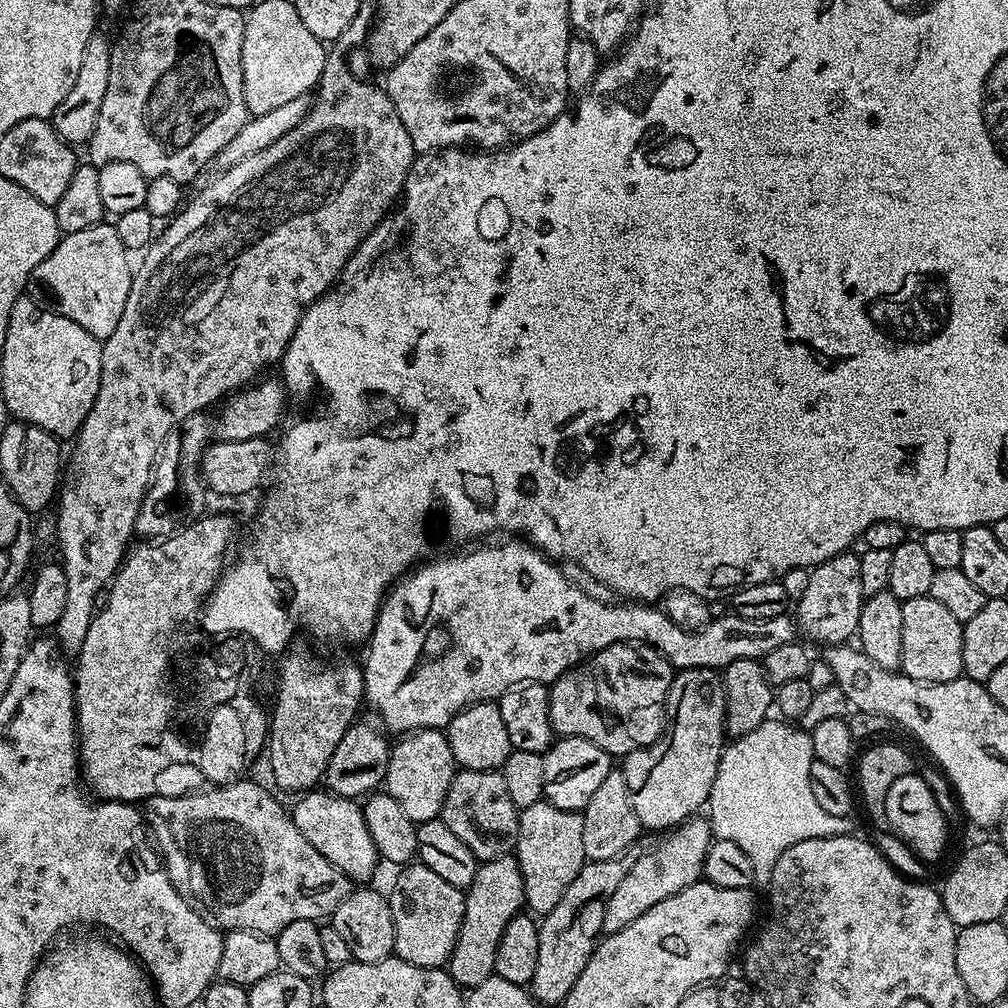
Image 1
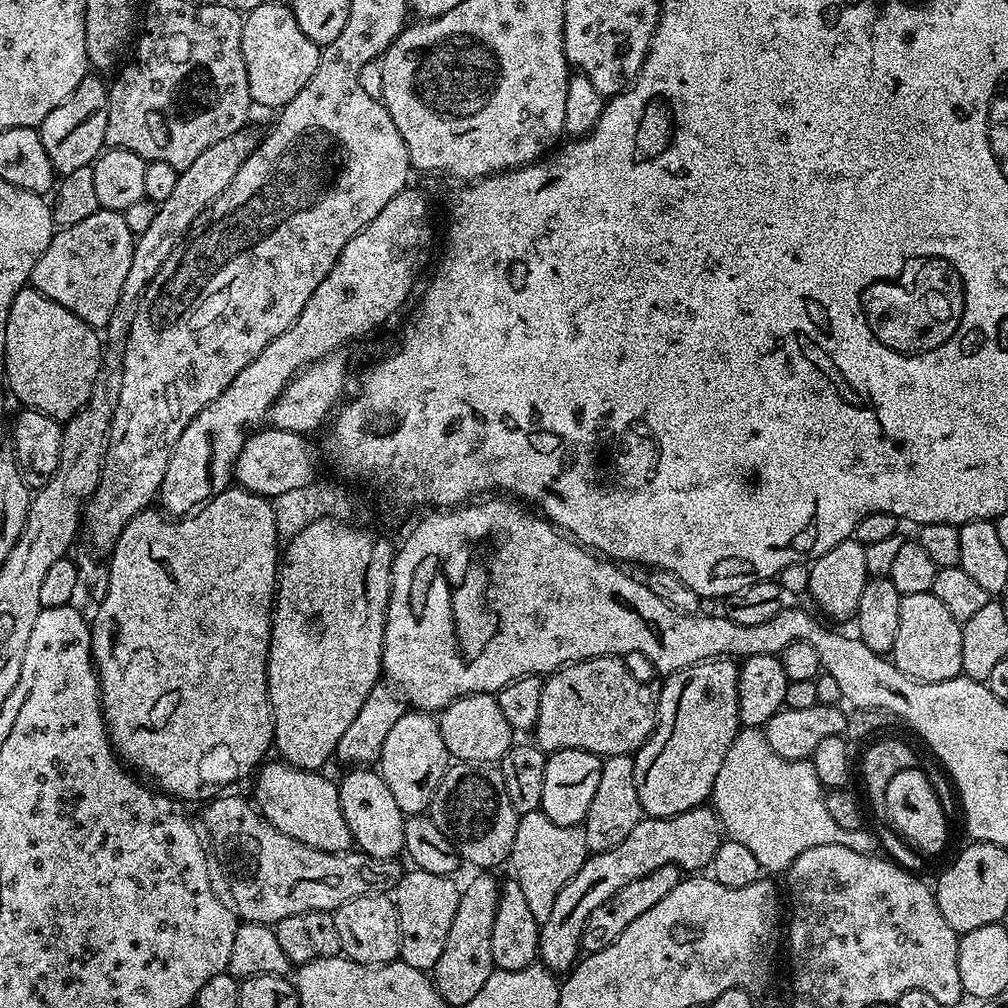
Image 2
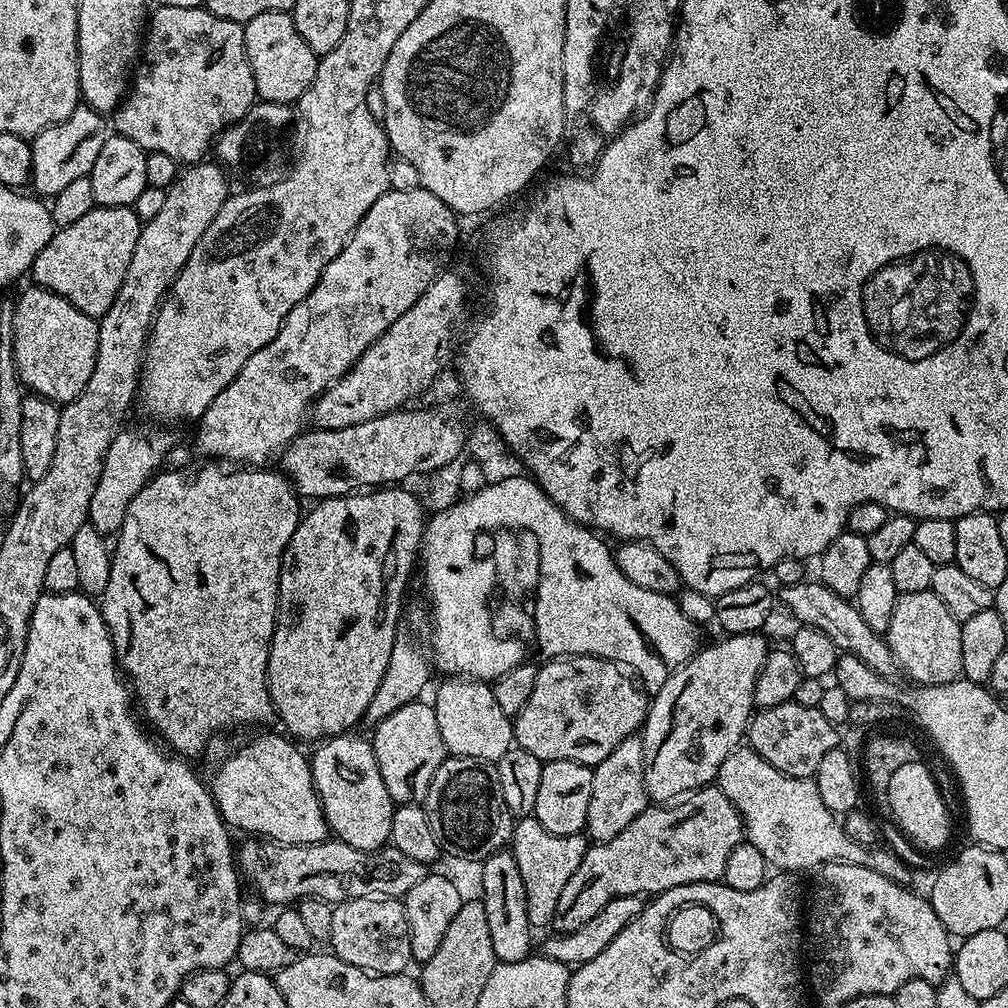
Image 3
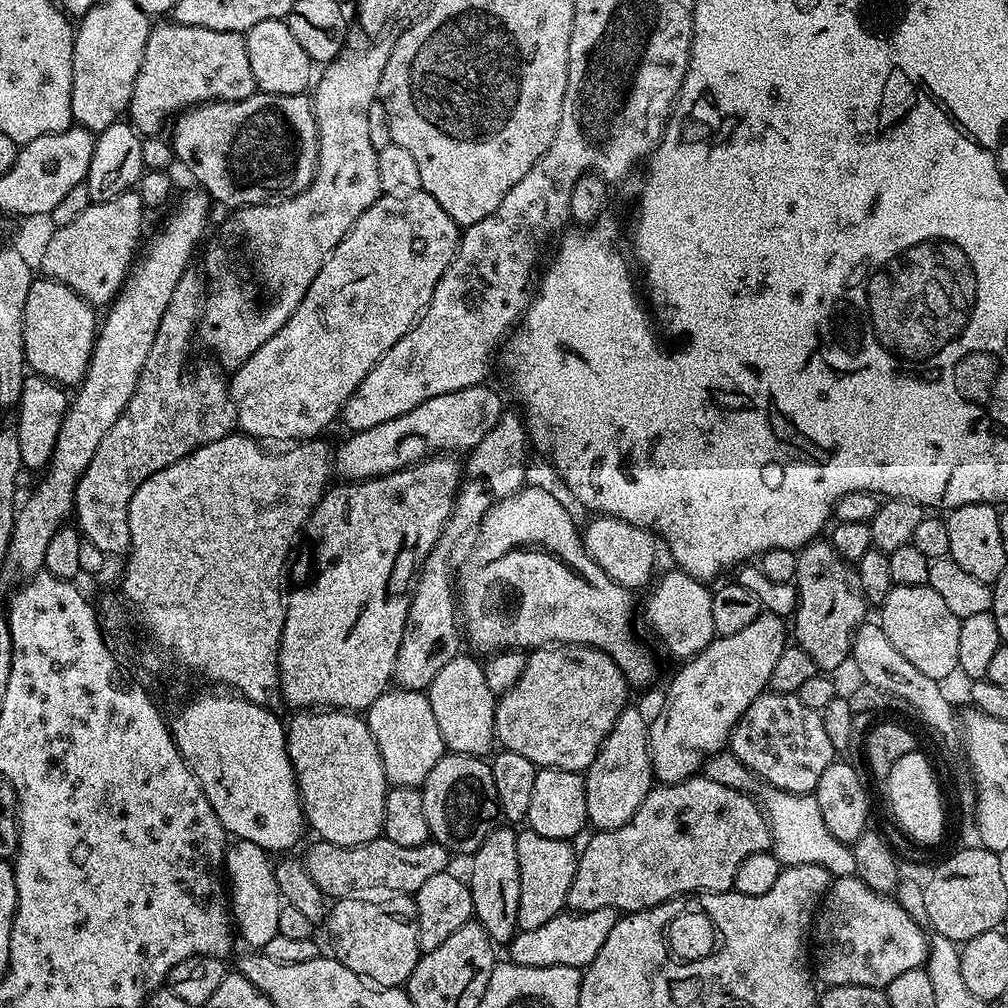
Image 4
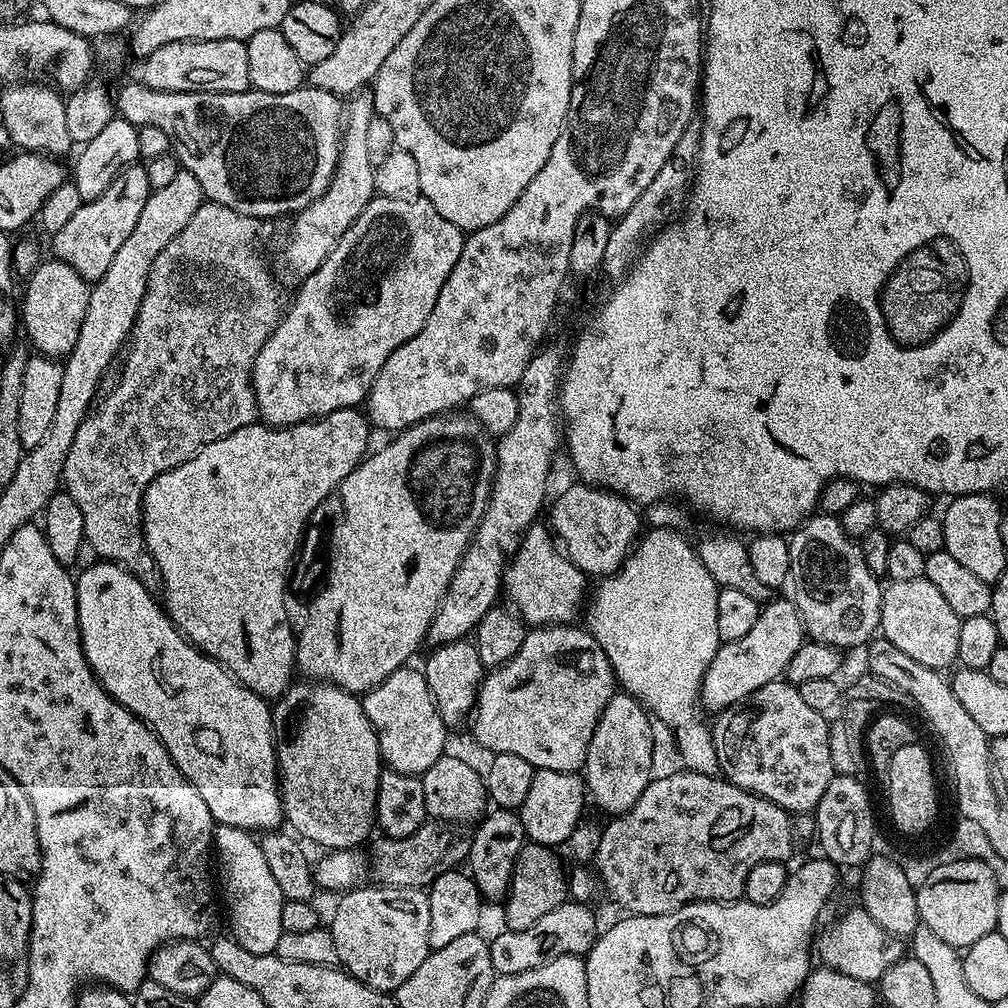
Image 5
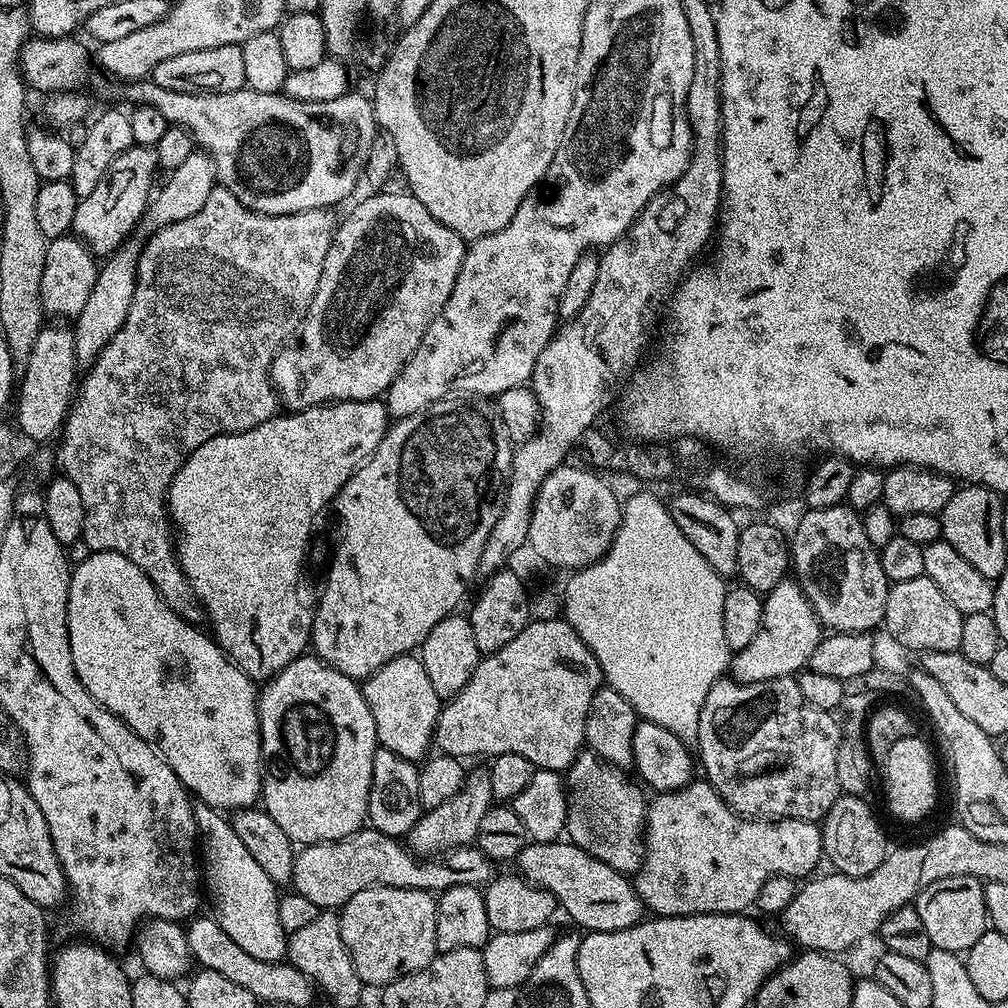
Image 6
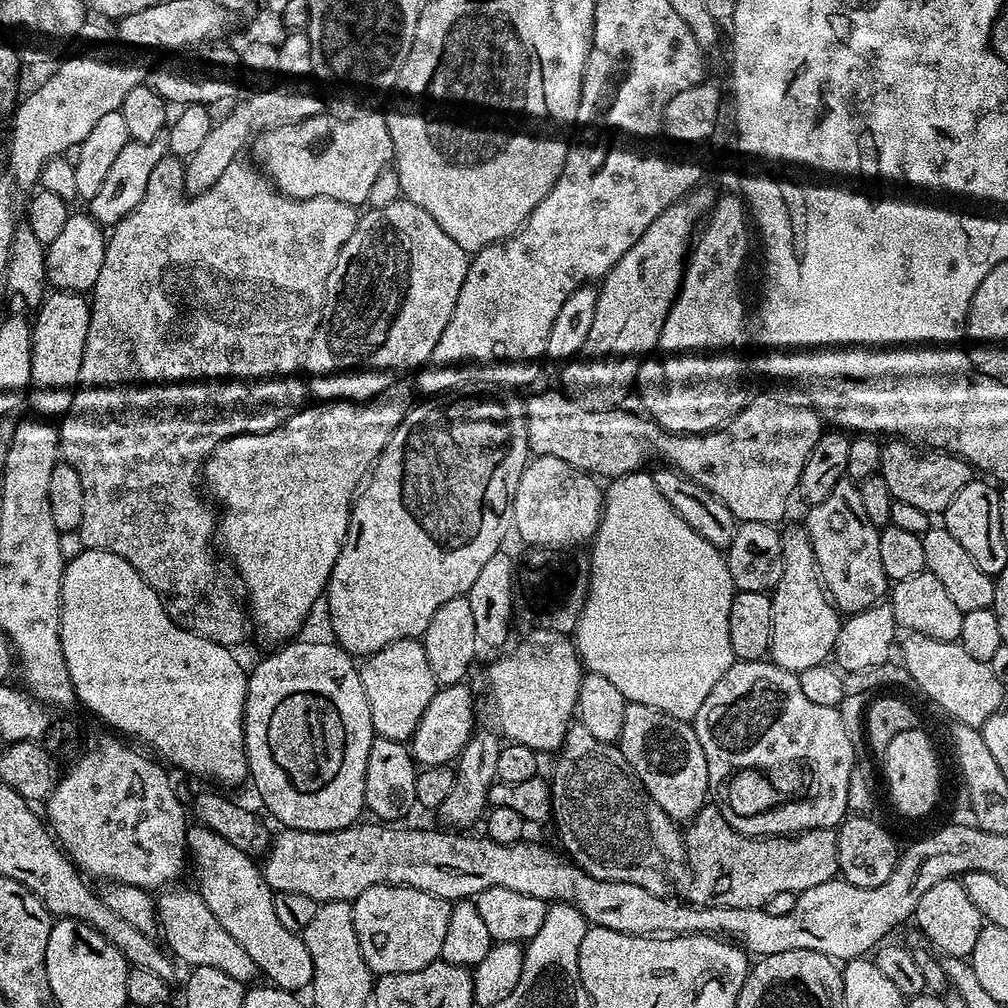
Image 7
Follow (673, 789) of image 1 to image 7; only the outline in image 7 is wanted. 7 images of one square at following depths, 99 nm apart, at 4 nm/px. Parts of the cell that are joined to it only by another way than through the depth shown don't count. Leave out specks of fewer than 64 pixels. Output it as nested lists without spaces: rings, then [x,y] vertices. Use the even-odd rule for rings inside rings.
[[[803,523],[792,524],[782,532],[784,569],[778,586],[773,588],[772,637],[768,651],[773,664],[799,674],[806,666],[818,666],[833,655],[838,630],[842,623],[841,613],[828,599],[824,585],[816,570],[816,559]]]

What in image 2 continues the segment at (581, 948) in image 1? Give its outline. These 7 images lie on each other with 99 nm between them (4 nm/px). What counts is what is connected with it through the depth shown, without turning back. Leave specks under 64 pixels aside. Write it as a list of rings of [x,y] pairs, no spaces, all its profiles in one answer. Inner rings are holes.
[[[711,806],[691,808],[677,816],[641,818],[638,826],[634,826],[634,830],[630,830],[630,834],[626,834],[626,839],[618,842],[618,846],[614,846],[614,850],[591,853],[587,862],[582,866],[582,870],[578,870],[578,874],[574,874],[574,878],[570,878],[570,882],[566,882],[566,886],[562,886],[562,894],[558,894],[558,899],[554,901],[554,910],[550,910],[550,918],[546,918],[546,922],[540,926],[539,963],[553,974],[571,972],[582,952],[580,943],[586,922],[590,918],[590,914],[594,914],[594,910],[598,910],[598,906],[602,906],[602,902],[606,902],[618,890],[622,890],[622,886],[667,864],[675,864],[681,870],[707,869],[712,863],[721,839],[720,820],[716,817],[715,808]]]

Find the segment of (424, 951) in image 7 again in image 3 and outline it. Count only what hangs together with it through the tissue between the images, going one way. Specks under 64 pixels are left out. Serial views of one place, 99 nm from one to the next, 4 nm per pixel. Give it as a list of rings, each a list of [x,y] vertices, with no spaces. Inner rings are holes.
[[[363,896],[339,901],[332,909],[327,943],[332,944],[331,955],[377,976],[399,976],[407,969],[404,968],[407,964],[413,963],[410,930],[404,901],[400,898]]]

